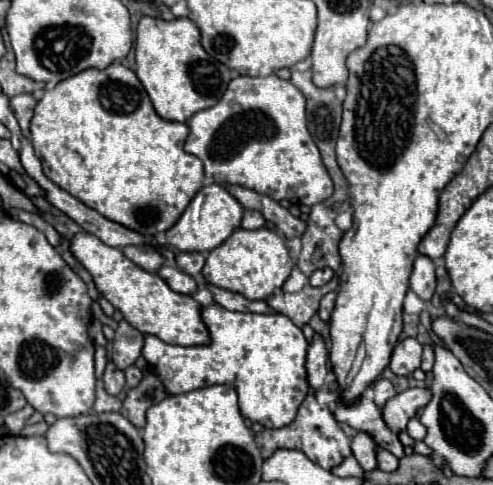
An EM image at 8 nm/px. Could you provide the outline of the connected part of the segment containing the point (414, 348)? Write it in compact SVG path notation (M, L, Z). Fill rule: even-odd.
M415 338L401 340L391 354L391 362L389 362L391 372L399 376L411 376L413 370L417 370L421 364L421 350L423 346Z

